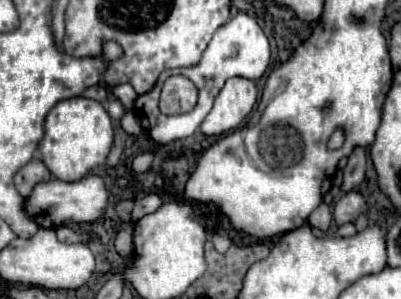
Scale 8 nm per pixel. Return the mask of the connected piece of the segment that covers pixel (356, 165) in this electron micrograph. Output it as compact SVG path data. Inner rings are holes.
M355 148L343 170L343 192L355 190L365 178L365 150Z

